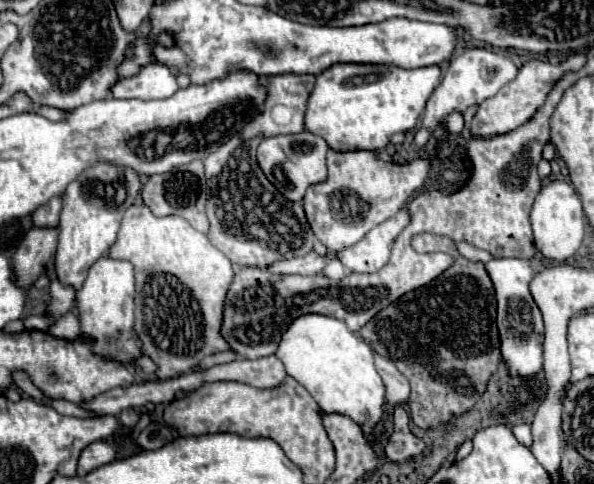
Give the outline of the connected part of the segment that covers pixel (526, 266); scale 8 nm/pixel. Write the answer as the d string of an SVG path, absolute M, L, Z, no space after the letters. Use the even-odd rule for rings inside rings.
M490 259L486 265L486 271L494 283L496 289L496 301L498 301L498 331L502 341L502 357L514 375L536 375L542 369L542 341L544 341L544 323L540 309L536 307L528 283L534 277L530 259Z

